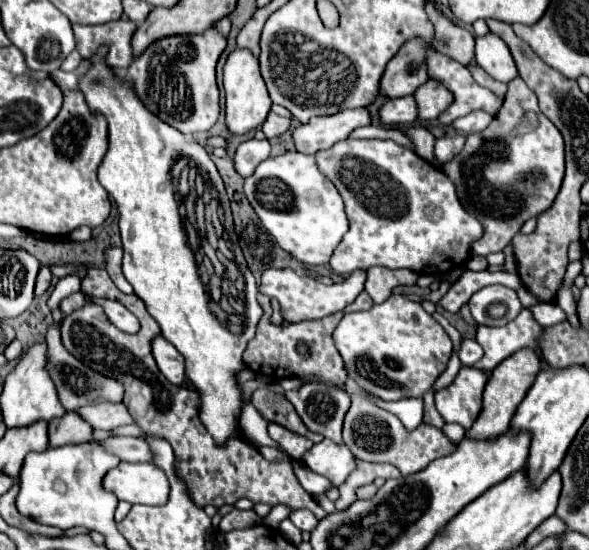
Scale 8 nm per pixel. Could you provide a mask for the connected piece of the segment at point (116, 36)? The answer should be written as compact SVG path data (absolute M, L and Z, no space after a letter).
M125 18L97 26L73 24L77 52L81 54L81 58L93 58L105 46L105 62L115 70L125 70L133 62L131 36L135 28L137 24Z

